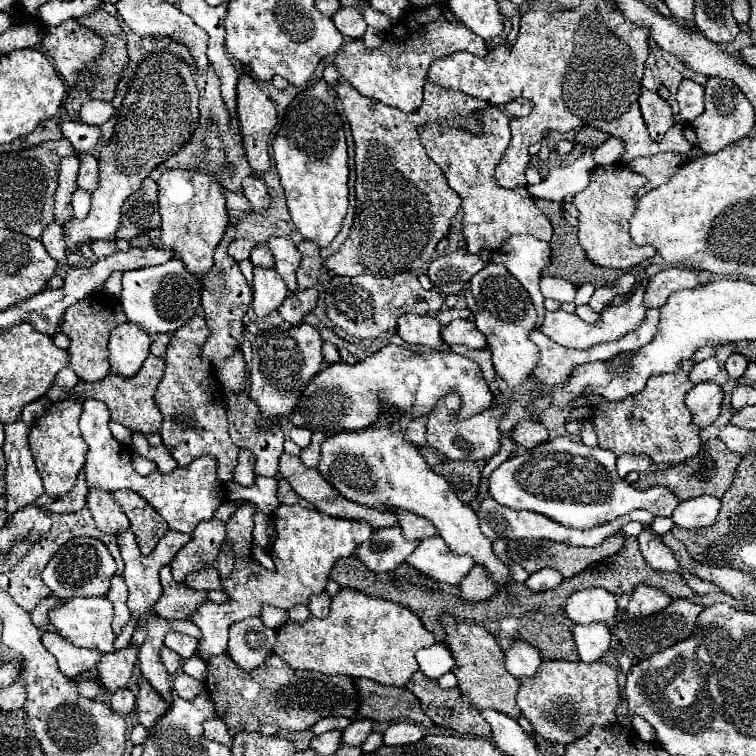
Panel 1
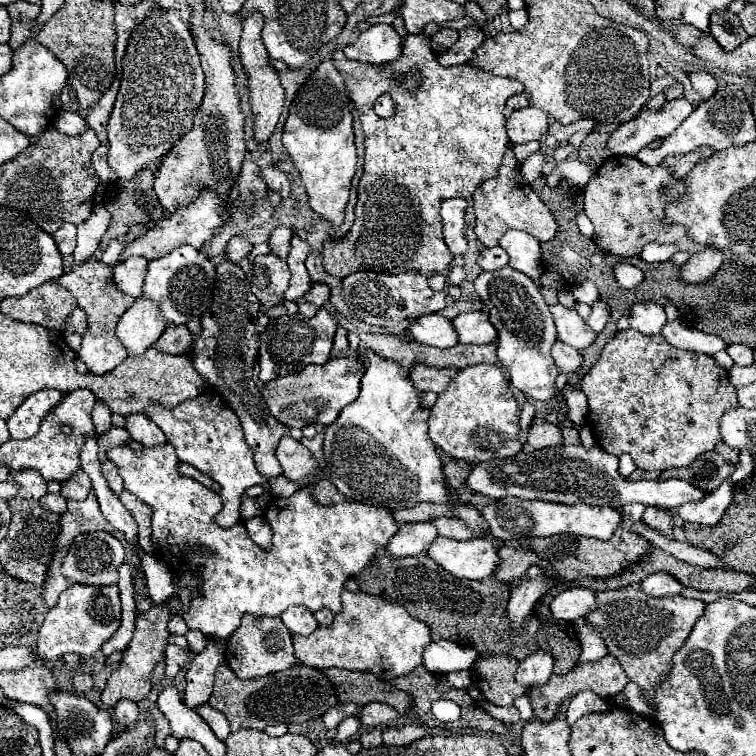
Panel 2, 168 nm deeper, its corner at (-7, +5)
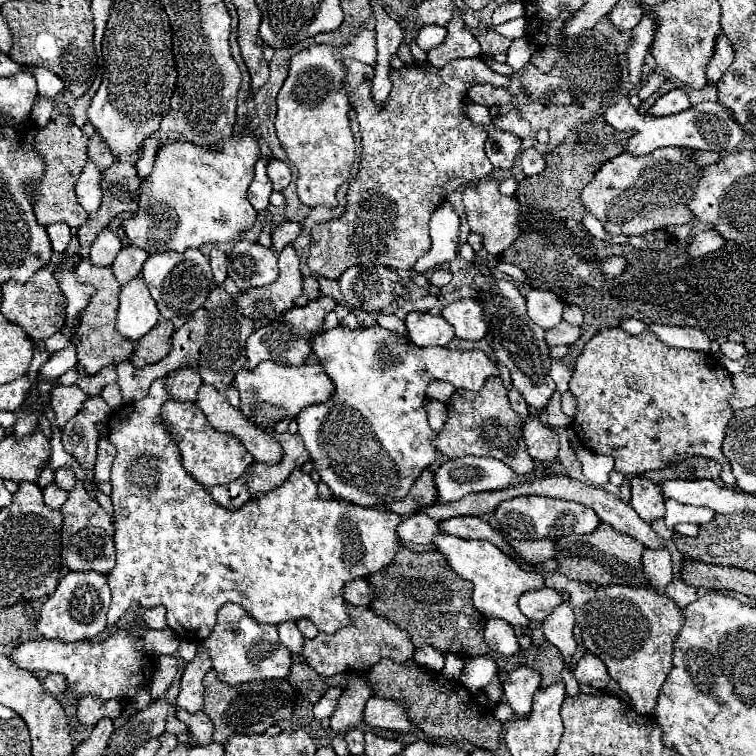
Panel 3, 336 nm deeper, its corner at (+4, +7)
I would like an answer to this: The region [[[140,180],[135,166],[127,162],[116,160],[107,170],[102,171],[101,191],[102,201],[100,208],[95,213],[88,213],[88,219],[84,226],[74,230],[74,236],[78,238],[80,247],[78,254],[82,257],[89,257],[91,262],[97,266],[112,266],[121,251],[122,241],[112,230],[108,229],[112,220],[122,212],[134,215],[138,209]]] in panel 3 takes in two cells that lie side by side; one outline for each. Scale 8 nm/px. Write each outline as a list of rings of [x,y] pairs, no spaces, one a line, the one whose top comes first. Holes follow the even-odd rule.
[[[116,160],[111,164],[107,170],[102,171],[101,191],[102,201],[100,208],[95,213],[88,213],[88,219],[84,226],[74,230],[74,236],[78,238],[80,247],[78,254],[82,257],[88,257],[90,253],[91,244],[95,241],[95,238],[104,230],[112,220],[120,215],[122,212],[134,215],[138,209],[139,203],[139,187],[142,180],[140,180],[135,166],[127,162],[120,162]]]
[[[106,227],[91,244],[88,257],[97,266],[112,266],[122,246],[120,238]]]

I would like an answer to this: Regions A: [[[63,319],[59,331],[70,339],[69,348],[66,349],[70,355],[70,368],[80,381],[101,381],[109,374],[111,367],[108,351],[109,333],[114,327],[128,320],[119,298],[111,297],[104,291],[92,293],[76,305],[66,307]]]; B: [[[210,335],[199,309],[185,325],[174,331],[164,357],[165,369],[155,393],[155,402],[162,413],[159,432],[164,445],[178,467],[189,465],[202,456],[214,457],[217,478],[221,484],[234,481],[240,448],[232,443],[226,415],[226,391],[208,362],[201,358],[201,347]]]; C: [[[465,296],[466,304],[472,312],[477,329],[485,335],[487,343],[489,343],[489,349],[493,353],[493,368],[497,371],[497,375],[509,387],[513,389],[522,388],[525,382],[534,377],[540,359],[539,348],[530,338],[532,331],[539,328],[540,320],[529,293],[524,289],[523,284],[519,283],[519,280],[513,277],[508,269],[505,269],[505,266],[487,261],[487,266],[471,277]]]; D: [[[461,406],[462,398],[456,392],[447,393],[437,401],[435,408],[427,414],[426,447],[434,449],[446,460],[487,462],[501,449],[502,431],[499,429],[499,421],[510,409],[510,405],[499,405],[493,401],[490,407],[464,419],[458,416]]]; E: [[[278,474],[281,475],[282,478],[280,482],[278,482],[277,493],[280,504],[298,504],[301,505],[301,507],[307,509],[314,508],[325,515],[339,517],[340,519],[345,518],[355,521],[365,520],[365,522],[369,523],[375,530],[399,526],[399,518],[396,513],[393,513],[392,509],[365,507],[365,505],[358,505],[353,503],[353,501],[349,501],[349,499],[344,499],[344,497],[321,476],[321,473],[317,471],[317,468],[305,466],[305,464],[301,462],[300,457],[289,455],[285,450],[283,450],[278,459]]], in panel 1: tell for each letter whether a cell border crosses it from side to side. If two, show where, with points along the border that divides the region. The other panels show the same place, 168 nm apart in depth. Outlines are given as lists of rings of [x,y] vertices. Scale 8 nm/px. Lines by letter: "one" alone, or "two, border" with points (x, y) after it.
A: one
B: one
C: one
D: one
E: two, border (282, 478), (298, 494), (314, 507)

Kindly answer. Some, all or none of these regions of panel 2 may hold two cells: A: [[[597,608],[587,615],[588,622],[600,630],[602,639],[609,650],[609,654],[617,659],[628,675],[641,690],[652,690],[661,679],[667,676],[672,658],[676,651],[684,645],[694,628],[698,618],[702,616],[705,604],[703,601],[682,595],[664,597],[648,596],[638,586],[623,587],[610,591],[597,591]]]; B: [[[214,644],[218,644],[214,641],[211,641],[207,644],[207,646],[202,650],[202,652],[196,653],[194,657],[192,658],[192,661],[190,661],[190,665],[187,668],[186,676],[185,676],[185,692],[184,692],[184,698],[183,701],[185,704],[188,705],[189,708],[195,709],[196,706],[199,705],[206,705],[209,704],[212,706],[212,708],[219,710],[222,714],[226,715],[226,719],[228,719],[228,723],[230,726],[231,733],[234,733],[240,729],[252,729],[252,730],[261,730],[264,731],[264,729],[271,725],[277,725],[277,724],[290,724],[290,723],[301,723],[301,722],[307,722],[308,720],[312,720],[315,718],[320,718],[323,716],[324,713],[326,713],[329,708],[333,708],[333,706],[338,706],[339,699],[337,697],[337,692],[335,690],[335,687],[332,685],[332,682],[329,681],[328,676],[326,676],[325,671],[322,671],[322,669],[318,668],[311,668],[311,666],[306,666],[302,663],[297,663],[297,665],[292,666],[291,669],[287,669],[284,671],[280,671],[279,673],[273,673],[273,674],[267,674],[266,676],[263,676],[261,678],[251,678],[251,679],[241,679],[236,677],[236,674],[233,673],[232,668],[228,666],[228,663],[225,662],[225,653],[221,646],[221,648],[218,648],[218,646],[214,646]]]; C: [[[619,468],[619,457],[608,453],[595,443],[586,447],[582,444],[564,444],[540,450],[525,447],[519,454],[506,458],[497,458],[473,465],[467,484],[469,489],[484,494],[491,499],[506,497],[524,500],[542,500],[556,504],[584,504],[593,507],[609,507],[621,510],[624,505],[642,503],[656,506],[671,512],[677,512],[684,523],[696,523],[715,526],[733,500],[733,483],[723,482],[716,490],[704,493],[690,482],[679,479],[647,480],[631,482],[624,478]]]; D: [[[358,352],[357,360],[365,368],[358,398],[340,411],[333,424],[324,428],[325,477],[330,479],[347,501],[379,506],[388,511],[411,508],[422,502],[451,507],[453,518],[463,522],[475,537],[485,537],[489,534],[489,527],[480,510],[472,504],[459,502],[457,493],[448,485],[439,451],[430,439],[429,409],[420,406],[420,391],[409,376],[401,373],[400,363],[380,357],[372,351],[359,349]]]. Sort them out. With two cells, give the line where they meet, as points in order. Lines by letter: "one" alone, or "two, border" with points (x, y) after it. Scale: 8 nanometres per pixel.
A: one
B: two, border (224, 661), (217, 666), (213, 673), (212, 691), (207, 703)
C: two, border (705, 493), (696, 501), (683, 503), (675, 511)
D: one

